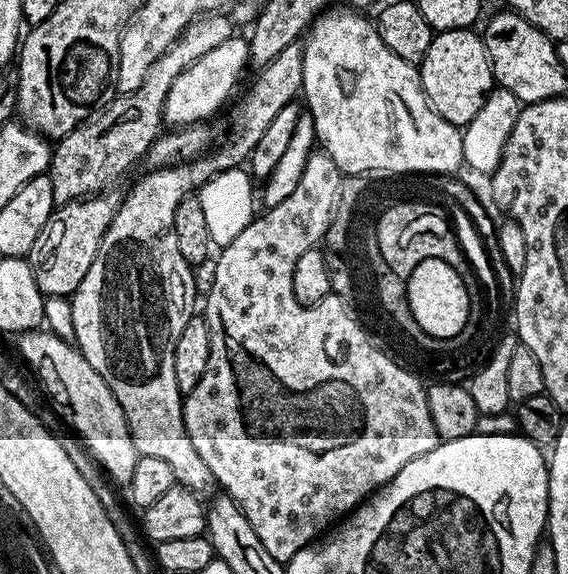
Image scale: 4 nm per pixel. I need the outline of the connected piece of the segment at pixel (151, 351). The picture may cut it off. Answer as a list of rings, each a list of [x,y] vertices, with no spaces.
[[[295,42],[284,46],[278,57],[268,62],[268,66],[257,69],[255,76],[258,77],[251,84],[246,98],[234,108],[230,137],[219,146],[218,152],[211,151],[197,160],[187,160],[177,166],[151,167],[147,170],[131,186],[130,193],[126,192],[121,197],[121,204],[100,242],[95,261],[70,300],[76,347],[92,370],[104,378],[116,402],[120,402],[139,456],[164,458],[164,462],[172,466],[175,481],[199,494],[205,493],[206,487],[211,487],[212,477],[208,466],[204,466],[204,458],[196,454],[196,446],[192,446],[192,438],[188,438],[186,433],[182,417],[184,393],[176,386],[176,342],[180,338],[180,330],[184,330],[184,322],[188,322],[196,312],[194,268],[184,262],[184,258],[180,258],[180,250],[176,250],[176,206],[180,206],[185,196],[201,190],[213,176],[249,161],[251,150],[256,142],[260,142],[264,130],[268,130],[272,118],[280,114],[282,107],[295,103],[302,91],[302,74],[302,44]]]

